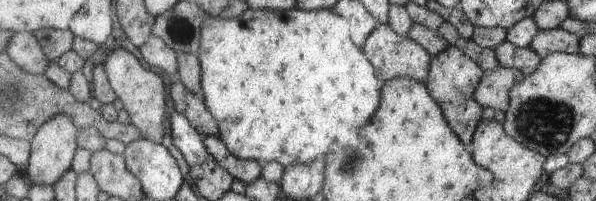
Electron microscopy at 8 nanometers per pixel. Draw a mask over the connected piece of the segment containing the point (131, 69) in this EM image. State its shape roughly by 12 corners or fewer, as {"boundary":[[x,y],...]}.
{"boundary":[[126,49],[103,65],[142,138],[161,143],[166,86]]}

